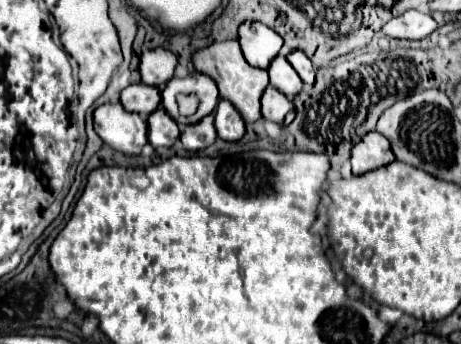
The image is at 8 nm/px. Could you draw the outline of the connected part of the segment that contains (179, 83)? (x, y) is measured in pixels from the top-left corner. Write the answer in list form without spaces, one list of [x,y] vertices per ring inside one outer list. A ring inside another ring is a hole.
[[[194,74],[194,76],[186,76],[186,78],[172,78],[166,84],[166,88],[162,90],[162,106],[180,124],[200,122],[200,118],[208,116],[216,108],[216,104],[218,104],[216,84],[204,74]],[[178,94],[194,94],[200,100],[196,114],[192,114],[192,116],[178,114],[178,104],[176,104]]]

